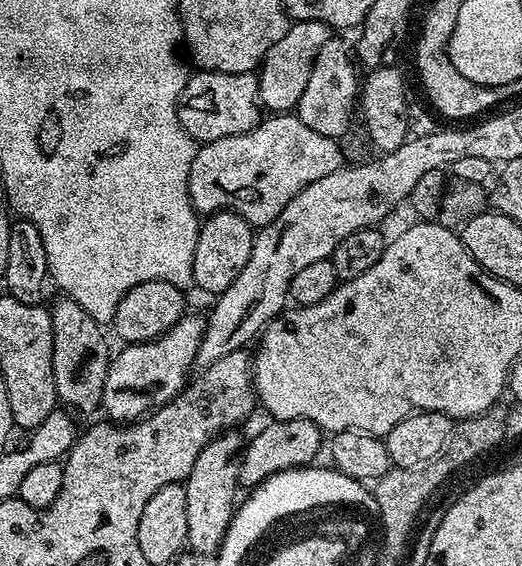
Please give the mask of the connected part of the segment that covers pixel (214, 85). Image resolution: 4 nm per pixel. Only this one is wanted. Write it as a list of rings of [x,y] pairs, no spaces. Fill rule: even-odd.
[[[199,70],[192,73],[179,97],[177,116],[181,120],[181,128],[185,128],[188,136],[194,138],[199,144],[249,132],[261,121],[259,79],[254,73],[230,74],[229,72],[213,72],[212,70]]]

